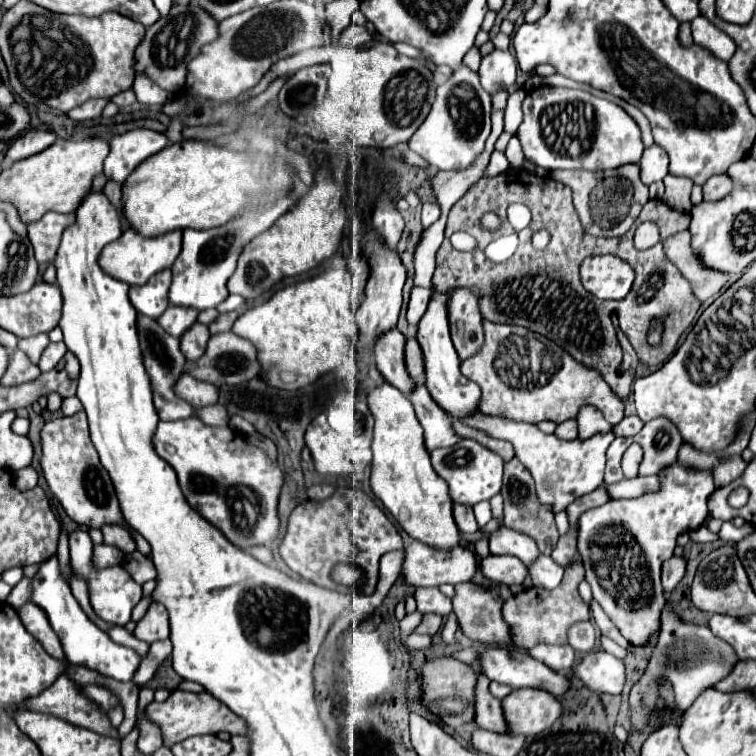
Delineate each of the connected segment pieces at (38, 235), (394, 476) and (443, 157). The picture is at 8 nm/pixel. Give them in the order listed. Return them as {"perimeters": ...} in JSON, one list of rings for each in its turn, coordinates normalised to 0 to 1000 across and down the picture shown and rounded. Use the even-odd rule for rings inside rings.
{"perimeters":[[[[65,280],[54,291],[36,299],[38,317],[46,328],[46,341],[52,349],[70,347],[83,304],[99,291],[99,283],[75,283]]],[[[504,508],[485,521],[485,532],[496,553],[491,619],[493,653],[507,664],[507,669],[544,712],[586,730],[599,728],[607,722],[607,698],[599,688],[599,661],[594,656],[591,638],[575,627],[567,611],[560,566],[546,545],[541,526],[528,521],[522,511]]],[[[618,87],[599,93],[597,103],[578,116],[573,143],[557,169],[541,185],[541,196],[557,204],[578,225],[615,225],[649,177],[649,127],[634,108],[634,95]]]]}

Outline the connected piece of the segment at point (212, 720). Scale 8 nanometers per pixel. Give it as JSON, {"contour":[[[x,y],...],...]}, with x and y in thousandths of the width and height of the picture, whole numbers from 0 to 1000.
{"contour":[[[231,913],[218,929],[200,929],[194,934],[194,947],[213,960],[216,968],[216,981],[221,989],[226,989],[229,984],[261,974],[261,971],[287,971],[292,966],[303,968],[303,971],[327,971],[327,955],[321,955],[321,950],[316,950],[311,942],[306,942],[295,929],[290,929],[287,923],[282,923],[274,915],[266,918],[255,918],[255,915],[242,915],[242,913]]]}

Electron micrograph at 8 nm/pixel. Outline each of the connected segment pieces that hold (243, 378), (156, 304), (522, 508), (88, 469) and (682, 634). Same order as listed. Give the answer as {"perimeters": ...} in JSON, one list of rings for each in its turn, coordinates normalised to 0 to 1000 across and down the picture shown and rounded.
{"perimeters":[[[[295,439],[276,447],[269,474],[250,492],[255,500],[284,511],[321,508],[343,495],[343,479],[332,452],[308,439]]],[[[213,357],[189,378],[171,381],[171,397],[176,407],[197,421],[210,421],[224,405],[221,384],[226,378],[226,357]]],[[[679,606],[676,611],[668,614],[668,630],[665,630],[665,646],[663,653],[668,659],[668,696],[692,706],[700,706],[702,712],[708,712],[716,733],[729,733],[729,728],[737,722],[739,714],[739,704],[731,688],[729,677],[721,677],[721,672],[713,669],[710,664],[710,653],[708,653],[708,640],[702,632],[702,624],[684,608]]],[[[110,542],[97,548],[97,550],[65,556],[57,563],[54,582],[57,582],[57,603],[54,603],[57,627],[62,632],[67,651],[73,653],[73,659],[78,659],[86,677],[102,693],[110,693],[110,696],[118,696],[118,698],[134,698],[136,693],[163,696],[176,709],[181,728],[187,733],[197,735],[200,725],[192,717],[192,712],[184,709],[171,696],[165,696],[165,685],[160,680],[160,672],[157,672],[157,664],[155,664],[155,656],[152,656],[152,648],[149,648],[149,638],[147,638],[142,622],[134,616],[128,595],[126,595],[126,590],[118,579],[115,550],[110,548]]],[[[880,799],[877,817],[874,817],[874,841],[869,847],[866,862],[858,873],[853,894],[837,907],[832,929],[835,929],[835,950],[840,963],[856,963],[858,952],[869,937],[869,907],[872,897],[880,902],[888,902],[893,929],[919,929],[919,923],[930,915],[946,907],[946,902],[954,902],[978,870],[972,870],[972,860],[962,854],[962,849],[951,849],[946,839],[940,839],[940,831],[935,825],[909,825],[903,823],[888,799]]]]}

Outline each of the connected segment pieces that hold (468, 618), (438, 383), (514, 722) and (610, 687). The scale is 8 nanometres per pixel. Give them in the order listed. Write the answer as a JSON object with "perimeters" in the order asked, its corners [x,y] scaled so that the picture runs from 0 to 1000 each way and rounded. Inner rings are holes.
{"perimeters":[[[[615,770],[602,775],[602,791],[599,791],[599,810],[604,812],[604,823],[610,836],[623,844],[626,849],[636,852],[679,852],[676,831],[671,831],[671,823],[665,823],[665,794],[652,780],[642,780],[639,775],[631,775],[626,770]]],[[[570,397],[565,413],[560,415],[554,426],[554,439],[552,439],[552,452],[560,463],[560,484],[562,484],[562,497],[565,497],[565,516],[570,526],[599,553],[618,553],[634,542],[634,526],[636,516],[628,505],[615,500],[607,489],[610,476],[599,460],[597,444],[594,444],[594,423],[591,423],[591,397]]],[[[684,910],[663,926],[663,939],[671,955],[671,971],[705,974],[742,947],[745,937],[737,921],[713,910]]],[[[792,860],[779,862],[758,892],[782,913],[792,918],[821,918],[827,905],[827,881],[819,870]]]]}

